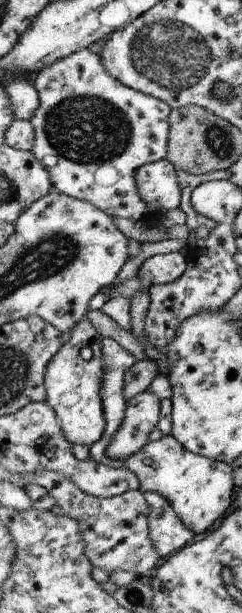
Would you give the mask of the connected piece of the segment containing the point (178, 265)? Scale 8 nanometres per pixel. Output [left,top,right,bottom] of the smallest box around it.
[139,253,189,285]

